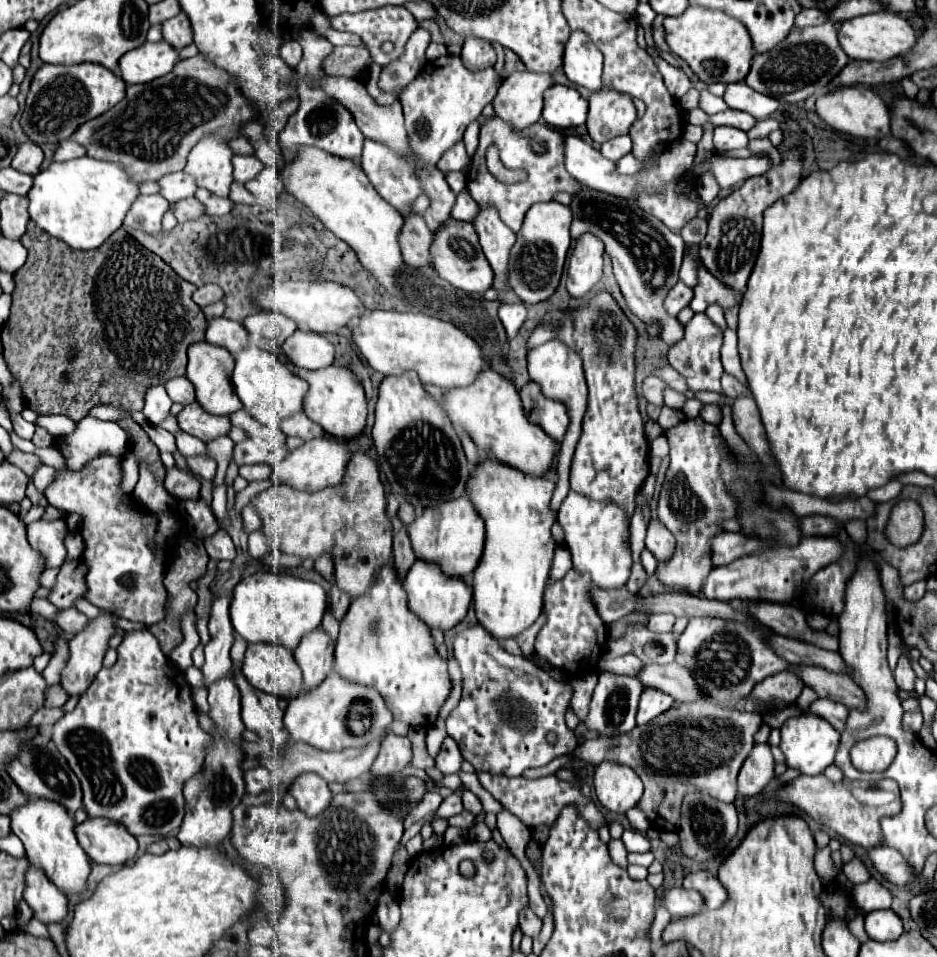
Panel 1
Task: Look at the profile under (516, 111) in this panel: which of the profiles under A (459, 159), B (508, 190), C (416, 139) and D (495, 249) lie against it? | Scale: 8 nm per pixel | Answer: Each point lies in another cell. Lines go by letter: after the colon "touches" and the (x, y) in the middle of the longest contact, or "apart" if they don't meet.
A: apart
B: touches (512, 125)
C: touches (497, 90)
D: apart

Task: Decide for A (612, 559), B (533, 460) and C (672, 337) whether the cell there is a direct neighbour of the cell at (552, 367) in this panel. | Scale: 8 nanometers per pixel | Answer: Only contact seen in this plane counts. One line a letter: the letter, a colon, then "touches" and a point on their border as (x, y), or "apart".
A: touches (563, 500)
B: touches (556, 459)
C: apart

